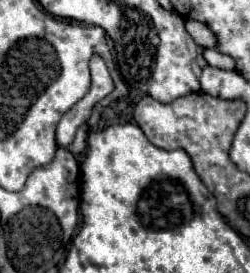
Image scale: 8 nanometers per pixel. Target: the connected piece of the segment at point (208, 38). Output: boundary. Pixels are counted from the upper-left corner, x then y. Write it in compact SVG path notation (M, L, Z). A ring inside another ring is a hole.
M187 20L185 26L187 26L189 36L195 40L195 44L199 44L199 46L203 46L203 48L211 48L211 46L217 44L217 40L213 38L213 32L211 32L207 26L201 26L201 22Z

